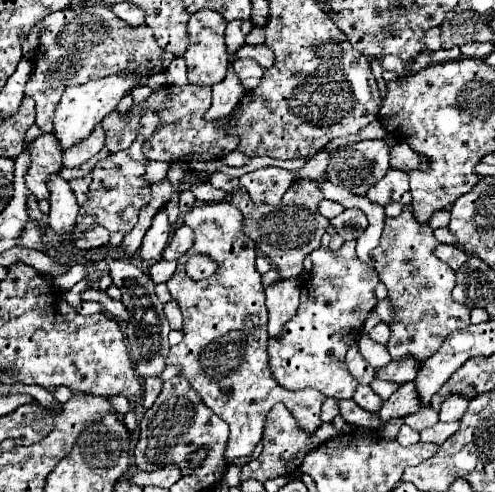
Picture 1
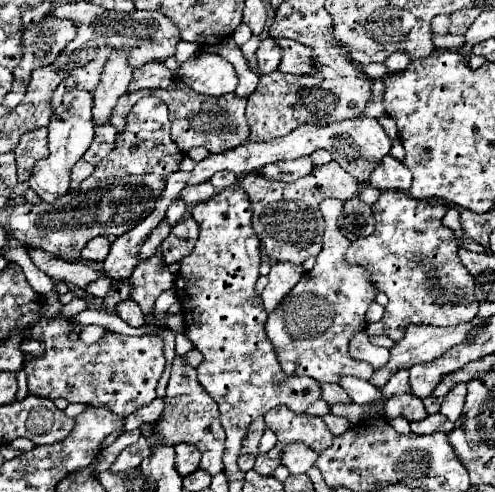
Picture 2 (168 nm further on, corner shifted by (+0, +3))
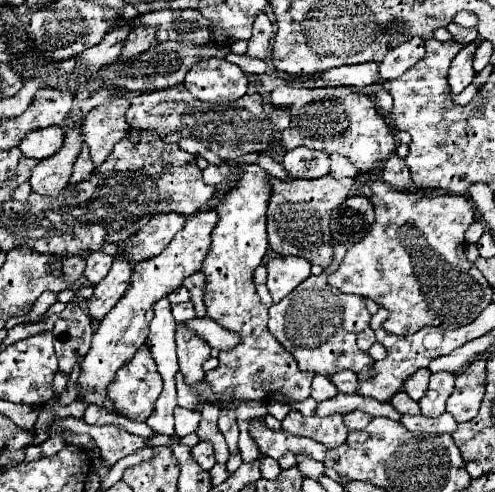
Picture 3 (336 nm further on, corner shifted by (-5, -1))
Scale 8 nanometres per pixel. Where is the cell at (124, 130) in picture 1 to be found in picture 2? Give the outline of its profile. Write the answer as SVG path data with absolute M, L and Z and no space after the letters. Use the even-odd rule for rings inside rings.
M174 80L170 84L170 88L162 90L162 88L152 88L152 90L140 90L140 92L130 92L126 96L122 96L122 100L118 100L118 104L114 106L114 112L110 116L110 122L116 126L118 132L122 132L126 116L130 112L130 106L136 104L142 96L156 96L160 100L168 100L168 110L170 110L170 124L172 124L172 134L170 138L174 140L174 144L180 148L180 152L188 152L192 146L206 146L210 152L220 154L226 152L230 148L236 148L238 144L246 142L250 136L250 128L246 122L246 98L232 94L220 96L220 98L208 98L208 96L198 96L196 92L190 92L190 88L186 88L186 84L182 84L182 80Z

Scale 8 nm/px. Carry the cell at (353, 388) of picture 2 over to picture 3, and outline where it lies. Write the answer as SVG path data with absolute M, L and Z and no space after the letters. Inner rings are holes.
M343 370L343 372L337 372L331 376L331 382L339 388L339 392L343 394L357 394L359 390L359 380L357 380L357 374L353 374L351 370Z

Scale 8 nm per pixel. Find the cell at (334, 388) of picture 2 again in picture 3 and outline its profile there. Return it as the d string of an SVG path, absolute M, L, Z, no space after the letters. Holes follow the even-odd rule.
M315 376L313 378L313 384L311 384L311 396L317 400L317 402L323 402L323 400L329 400L333 396L337 396L339 390L331 384L329 378L325 376Z

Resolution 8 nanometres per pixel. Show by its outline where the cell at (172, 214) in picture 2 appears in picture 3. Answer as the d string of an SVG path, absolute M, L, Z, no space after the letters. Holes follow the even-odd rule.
M167 212L153 216L147 226L143 226L131 240L123 242L117 254L127 254L131 262L141 262L163 252L169 240L183 228L185 216L177 212Z

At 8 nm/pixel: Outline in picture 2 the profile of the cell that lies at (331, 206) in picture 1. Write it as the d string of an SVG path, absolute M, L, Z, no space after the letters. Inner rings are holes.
M324 200L320 204L319 210L326 220L326 232L316 264L300 278L292 292L282 300L282 306L270 312L266 320L266 334L276 348L282 370L294 376L310 376L318 382L340 382L342 376L368 380L374 372L370 364L354 360L348 352L350 336L366 328L364 314L378 290L366 280L362 268L344 264L350 240L346 240L336 226L342 208L340 200Z

